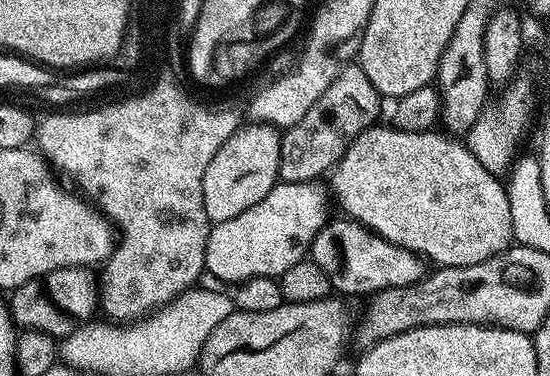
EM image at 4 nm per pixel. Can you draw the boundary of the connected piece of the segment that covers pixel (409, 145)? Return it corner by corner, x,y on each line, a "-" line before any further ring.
377,124
370,127
369,130
364,130
348,145
348,151
341,156
340,161
336,163
331,171
330,178
336,181
336,194
334,190
335,201
336,198
340,201
340,206
344,209
341,211
351,218
353,222
367,226
369,230
372,230
378,236
382,236
402,248
412,250
427,259
429,263
436,262
432,264
437,267
482,264
482,260
490,260
490,256
498,256
503,250
507,250
509,246
513,245
514,239
512,237
512,225
510,224
508,191
505,183
497,175
491,174
489,170
482,168
482,164
478,164
478,160
472,155
472,151
468,149
463,141
457,140
444,132
436,133
435,129
427,130
426,132
402,132
388,124
385,124
385,126

